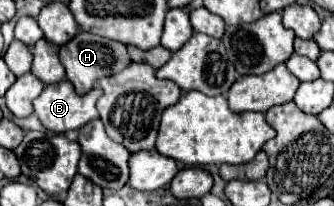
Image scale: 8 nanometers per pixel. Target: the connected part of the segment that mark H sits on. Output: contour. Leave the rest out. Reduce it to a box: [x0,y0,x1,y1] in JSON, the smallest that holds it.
[60,31,130,95]

